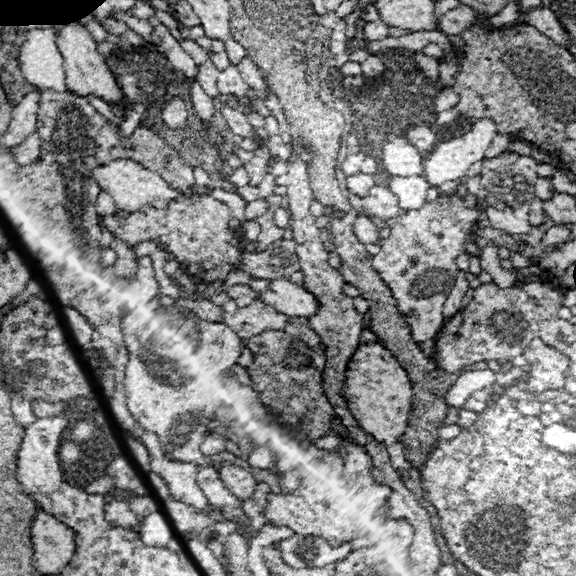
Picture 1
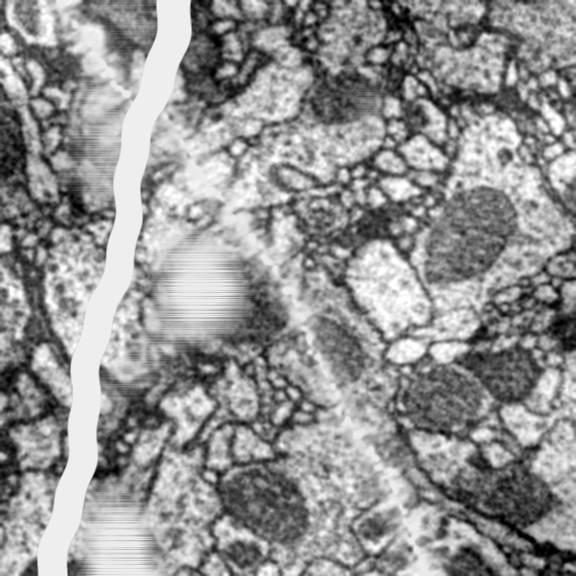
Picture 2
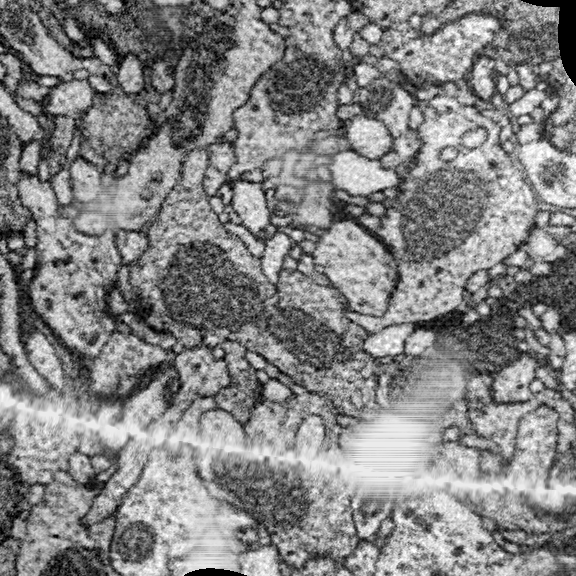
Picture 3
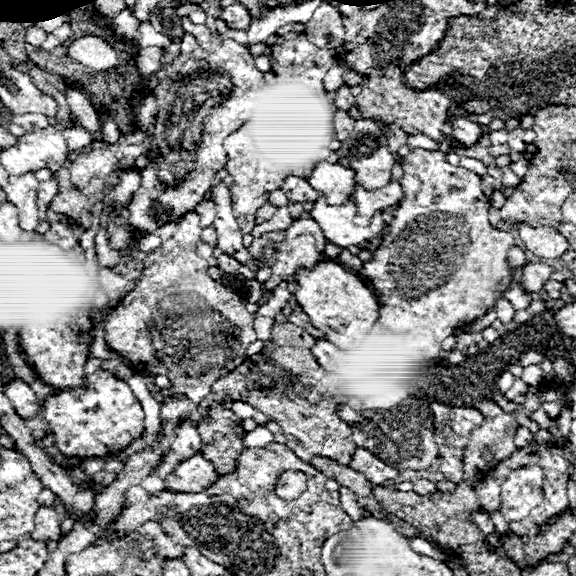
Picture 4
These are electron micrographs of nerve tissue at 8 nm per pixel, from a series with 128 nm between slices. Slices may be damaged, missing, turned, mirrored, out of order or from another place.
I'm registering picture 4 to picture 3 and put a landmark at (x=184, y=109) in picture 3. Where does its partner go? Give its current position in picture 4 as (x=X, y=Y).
(x=168, y=158)

